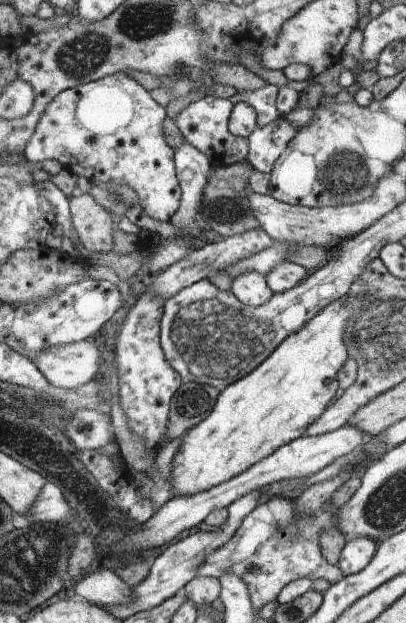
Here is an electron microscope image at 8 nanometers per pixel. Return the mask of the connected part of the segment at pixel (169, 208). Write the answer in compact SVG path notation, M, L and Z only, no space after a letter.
M119 72L62 92L41 117L24 154L28 162L56 160L72 174L83 176L89 181L115 180L128 185L140 197L141 205L149 217L158 222L170 222L181 206L181 185L177 178L175 151L164 138L163 124L166 119L165 108L152 101L147 90L126 73Z

